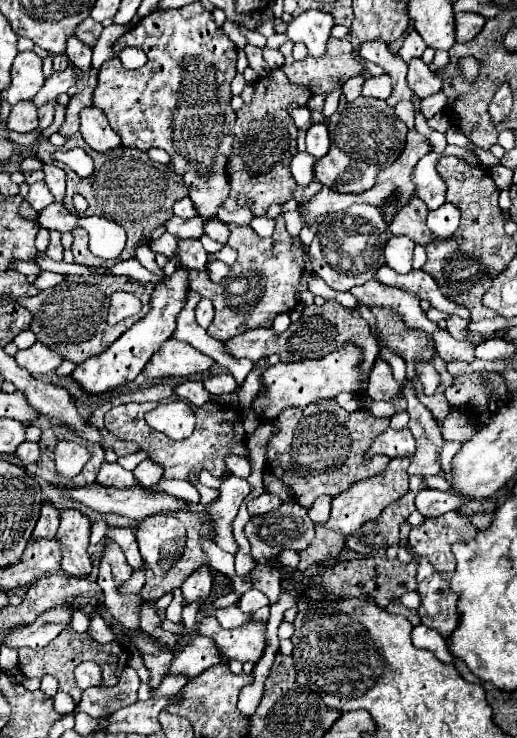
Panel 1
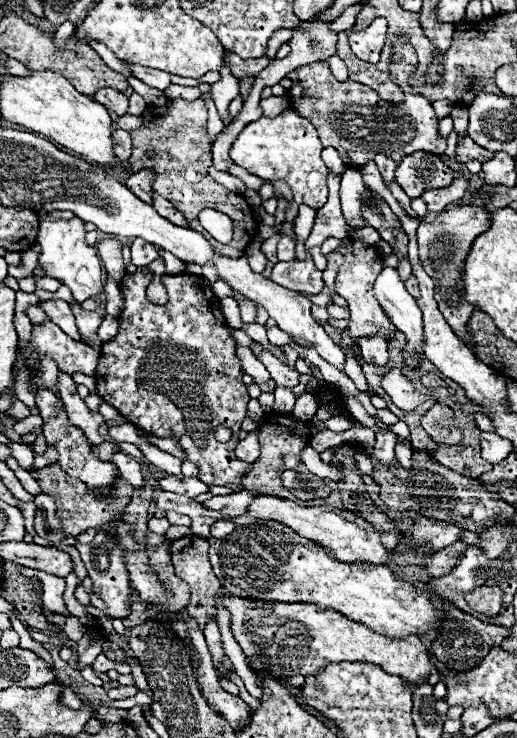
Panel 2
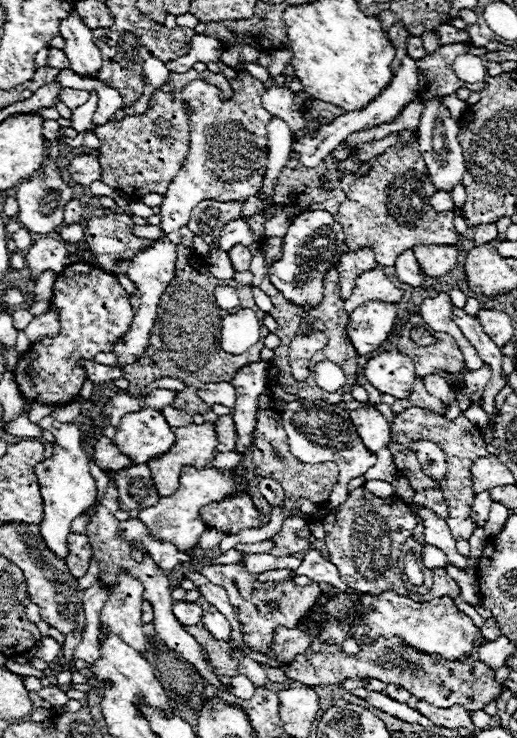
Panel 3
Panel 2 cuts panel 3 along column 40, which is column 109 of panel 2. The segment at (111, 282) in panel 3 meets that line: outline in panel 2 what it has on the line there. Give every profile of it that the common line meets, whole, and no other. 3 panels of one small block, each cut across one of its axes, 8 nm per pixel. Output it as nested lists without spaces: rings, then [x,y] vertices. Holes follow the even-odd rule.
[[[140,266],[134,274],[126,274],[120,284],[124,296],[124,308],[118,314],[120,332],[100,348],[100,362],[94,376],[96,392],[104,402],[118,408],[128,422],[140,424],[144,432],[160,438],[178,436],[186,454],[184,460],[198,466],[198,478],[202,478],[204,484],[226,486],[232,492],[240,492],[244,490],[240,478],[252,468],[234,456],[234,448],[250,396],[242,382],[244,370],[236,356],[236,342],[220,312],[220,300],[204,276],[182,272],[162,278],[162,284],[168,288],[168,304],[150,304],[146,300],[150,276],[148,266]],[[218,426],[232,430],[228,442],[214,438]]]

